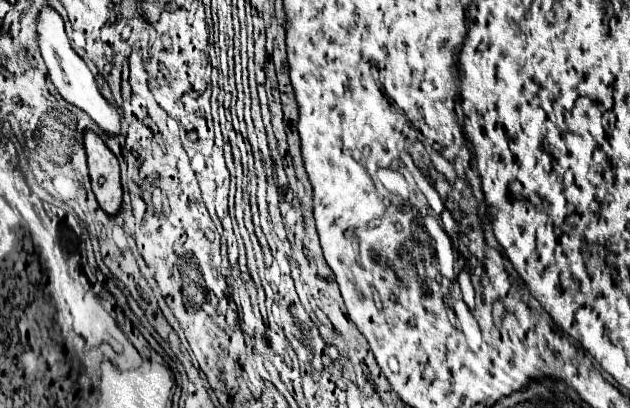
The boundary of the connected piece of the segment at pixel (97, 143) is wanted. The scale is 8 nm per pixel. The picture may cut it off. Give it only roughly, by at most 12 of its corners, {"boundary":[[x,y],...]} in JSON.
{"boundary":[[86,132],[92,192],[108,216],[122,208],[118,160]]}

